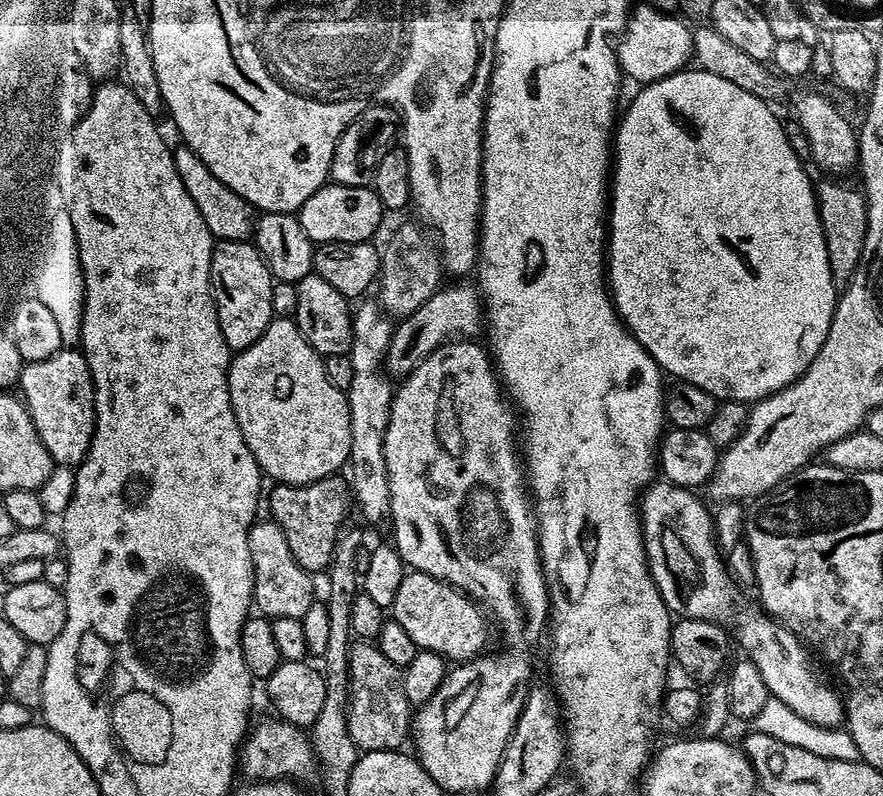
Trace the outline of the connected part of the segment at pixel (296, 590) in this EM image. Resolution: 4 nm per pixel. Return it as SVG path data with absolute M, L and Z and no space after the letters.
M271 518L261 519L248 529L250 538L250 558L254 566L254 586L252 599L259 615L272 620L288 618L302 620L314 601L312 595L313 577L290 554L290 546L286 542L286 534Z

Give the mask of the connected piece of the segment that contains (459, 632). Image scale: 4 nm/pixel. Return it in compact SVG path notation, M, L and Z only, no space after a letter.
M412 570L404 575L398 594L394 594L390 616L410 634L417 649L436 652L449 661L467 662L485 651L490 625L485 609L467 592L425 572Z

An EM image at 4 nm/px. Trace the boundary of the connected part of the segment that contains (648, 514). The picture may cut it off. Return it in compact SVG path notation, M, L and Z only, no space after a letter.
M653 482L648 485L638 504L638 515L644 533L644 555L648 561L648 571L668 611L677 617L698 618L728 622L736 612L737 585L727 572L725 557L716 543L716 525L713 513L699 500L690 488L667 482Z

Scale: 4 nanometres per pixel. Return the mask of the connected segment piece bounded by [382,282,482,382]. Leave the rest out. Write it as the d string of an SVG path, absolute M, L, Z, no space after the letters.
M456 282L453 288L447 286L437 290L418 310L403 317L393 327L392 337L384 355L382 365L393 381L403 381L412 369L417 368L434 349L440 348L457 338L476 338L482 332L482 297L468 282Z

